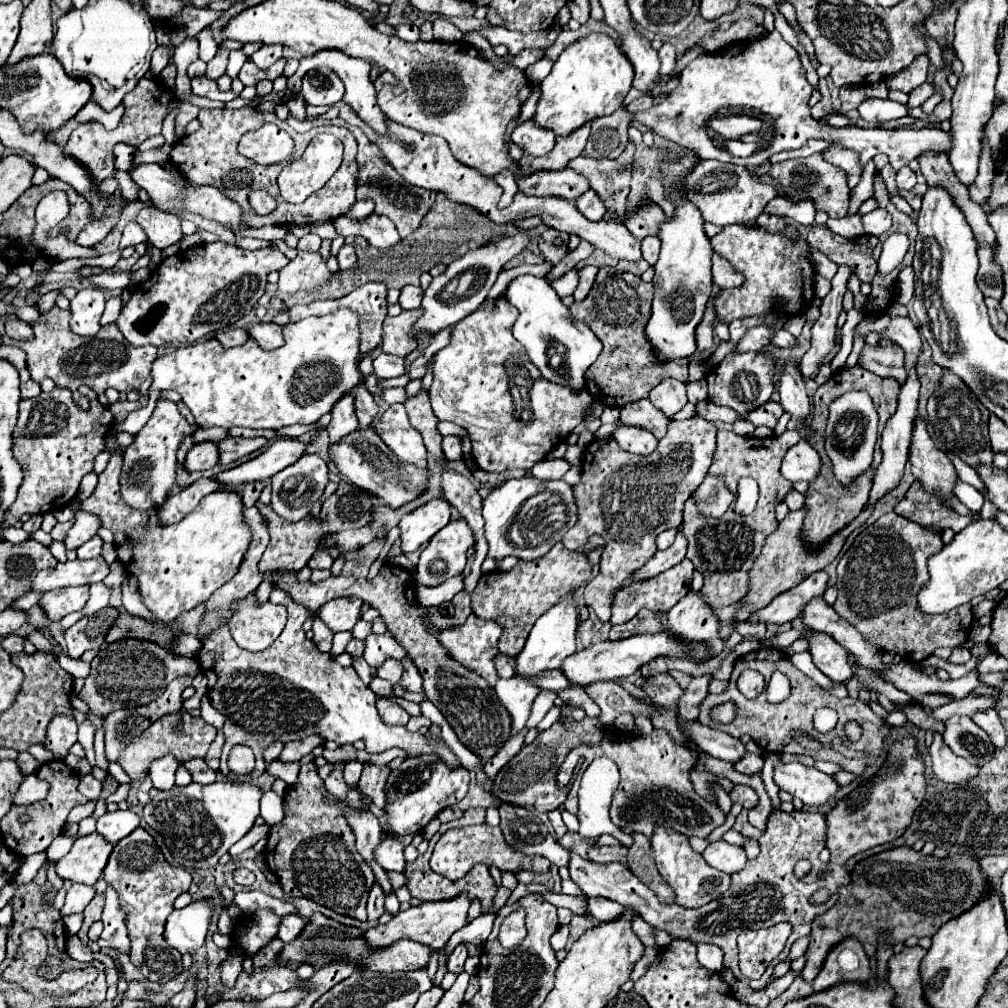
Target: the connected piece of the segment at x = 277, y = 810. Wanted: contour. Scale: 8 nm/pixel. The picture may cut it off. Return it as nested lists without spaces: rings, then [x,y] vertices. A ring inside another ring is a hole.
[[[266,790],[264,794],[262,794],[262,818],[266,820],[266,824],[268,826],[272,826],[272,824],[276,824],[276,822],[280,822],[282,818],[284,818],[284,810],[282,810],[282,798],[276,794],[276,792],[272,792],[272,790]]]

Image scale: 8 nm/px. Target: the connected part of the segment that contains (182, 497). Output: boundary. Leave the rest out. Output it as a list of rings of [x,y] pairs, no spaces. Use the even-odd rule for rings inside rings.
[[[200,478],[200,480],[196,480],[192,486],[184,488],[176,496],[166,498],[166,502],[158,508],[160,524],[174,524],[174,522],[182,520],[186,514],[190,514],[194,510],[194,506],[198,506],[198,502],[206,494],[216,492],[220,488],[224,488],[224,486],[220,482],[216,482],[214,478]]]

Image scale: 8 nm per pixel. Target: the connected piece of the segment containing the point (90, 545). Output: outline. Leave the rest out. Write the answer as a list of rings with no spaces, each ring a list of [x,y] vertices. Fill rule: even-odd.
[[[94,536],[94,538],[90,538],[88,542],[84,542],[78,548],[78,558],[96,558],[96,556],[100,556],[102,546],[104,546],[102,538],[100,536]]]

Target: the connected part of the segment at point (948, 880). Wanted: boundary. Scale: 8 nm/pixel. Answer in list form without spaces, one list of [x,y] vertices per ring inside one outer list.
[[[896,846],[864,858],[854,866],[852,882],[840,886],[838,902],[812,922],[810,944],[804,954],[806,966],[800,974],[806,980],[814,980],[830,948],[848,936],[858,938],[868,956],[876,952],[878,930],[892,932],[888,944],[904,942],[910,936],[934,936],[944,922],[972,908],[986,890],[986,878],[972,860],[972,856],[938,860],[934,856],[922,856],[908,846]]]

